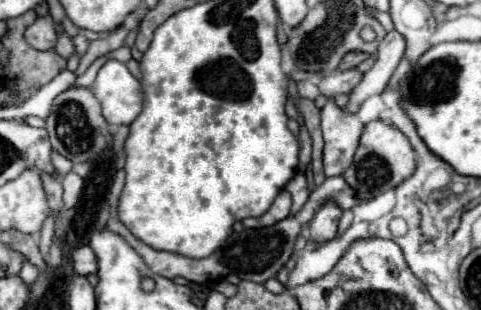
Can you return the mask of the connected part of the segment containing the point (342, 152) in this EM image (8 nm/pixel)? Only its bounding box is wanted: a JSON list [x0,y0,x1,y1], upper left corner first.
[322,98,364,176]

